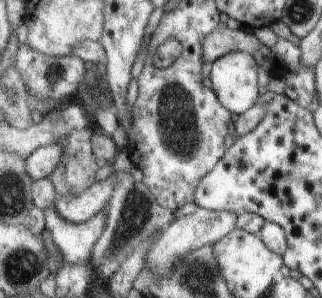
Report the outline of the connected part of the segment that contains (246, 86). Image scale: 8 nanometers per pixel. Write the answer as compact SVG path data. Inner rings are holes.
M252 53L226 55L213 63L212 88L238 117L252 110L260 98L260 62Z

